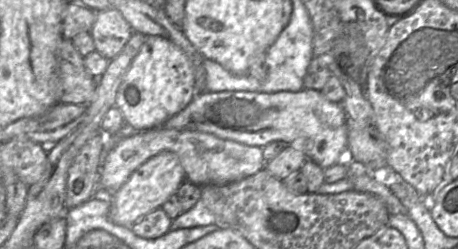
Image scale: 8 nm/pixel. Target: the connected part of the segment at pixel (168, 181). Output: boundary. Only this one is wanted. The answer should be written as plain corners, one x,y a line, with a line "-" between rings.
170,151
160,152
140,165
109,198
110,219
119,225
132,226
146,214
161,208
185,180
185,171
178,155

